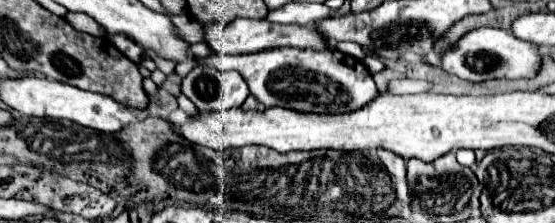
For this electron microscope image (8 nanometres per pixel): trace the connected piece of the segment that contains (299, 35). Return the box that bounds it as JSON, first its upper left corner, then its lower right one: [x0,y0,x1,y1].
[202,19,326,55]

